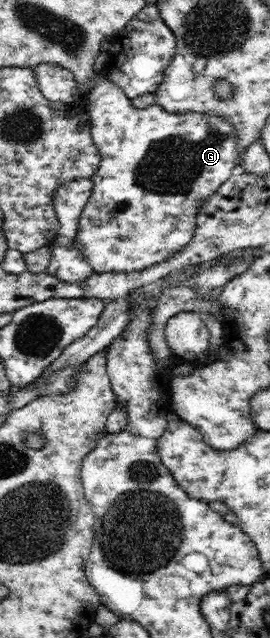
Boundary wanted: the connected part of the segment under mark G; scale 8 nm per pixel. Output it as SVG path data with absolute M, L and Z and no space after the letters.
M104 72L97 74L100 76L98 84L94 86L94 90L90 92L86 98L89 110L88 121L91 125L90 133L92 133L92 141L96 145L96 149L100 153L101 161L99 162L98 170L91 177L93 189L82 212L79 220L78 232L73 244L77 244L80 252L85 256L85 259L90 263L93 272L134 272L141 271L144 268L150 268L154 264L160 264L164 260L168 260L168 256L174 256L178 250L188 246L194 230L196 230L196 217L199 209L209 200L214 192L218 192L218 188L230 178L232 170L236 165L238 157L238 134L235 128L230 125L230 121L222 119L218 115L202 114L198 112L184 112L184 114L173 114L166 112L158 104L152 104L148 108L136 108L133 101L126 97L126 94L116 84L113 84Z

